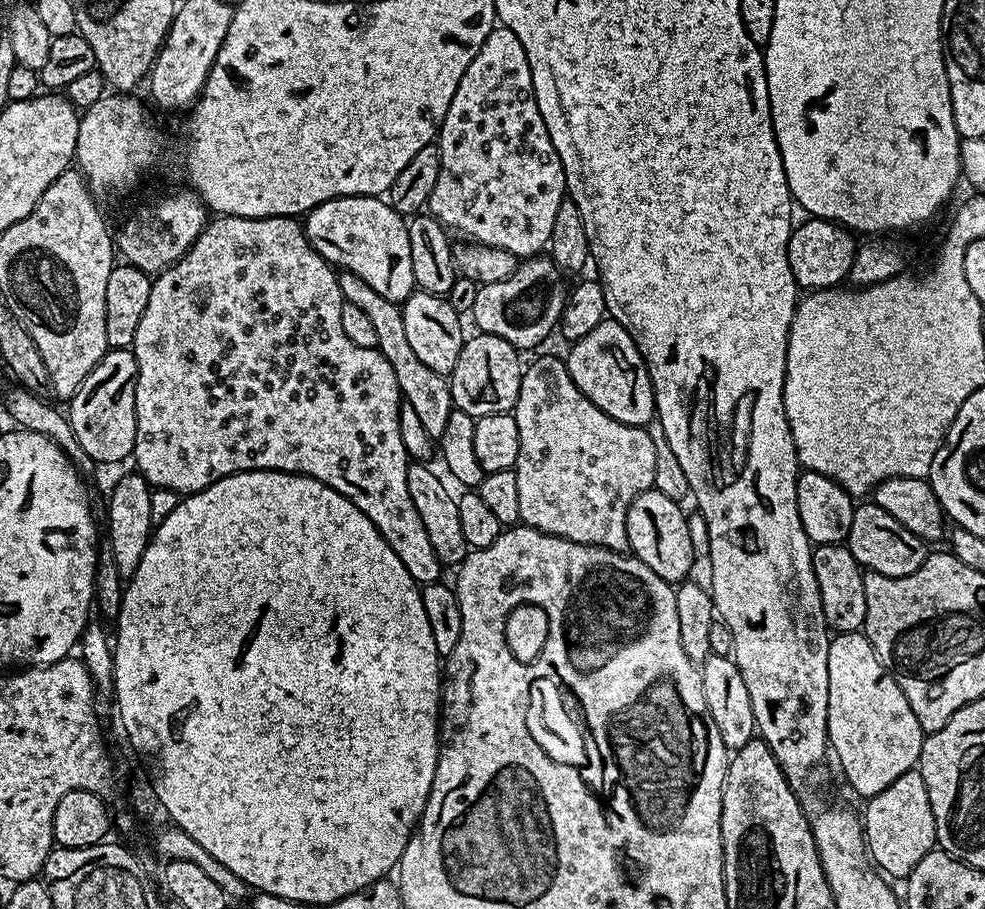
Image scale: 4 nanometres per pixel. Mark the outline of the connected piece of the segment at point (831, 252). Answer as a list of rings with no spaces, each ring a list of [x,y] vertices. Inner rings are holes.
[[[808,218],[805,221],[805,224],[797,223],[793,227],[788,239],[788,261],[797,289],[819,290],[843,285],[856,257],[857,237],[843,224],[835,224],[833,220]]]

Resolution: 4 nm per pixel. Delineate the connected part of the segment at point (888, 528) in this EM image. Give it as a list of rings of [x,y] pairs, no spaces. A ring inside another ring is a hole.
[[[860,502],[855,505],[846,547],[850,550],[850,554],[854,554],[861,569],[890,578],[914,574],[914,570],[918,570],[918,566],[922,566],[924,559],[930,555],[929,545],[922,538],[918,538],[914,530],[906,530],[906,526],[898,522],[898,518],[886,514],[882,506],[871,502]]]

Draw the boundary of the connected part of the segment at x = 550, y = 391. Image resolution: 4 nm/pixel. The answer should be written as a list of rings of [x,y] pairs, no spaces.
[[[540,356],[525,367],[514,415],[518,422],[518,458],[514,471],[518,478],[520,524],[570,542],[627,553],[626,514],[634,498],[657,483],[656,444],[649,429],[623,424],[598,410],[574,386],[567,363],[556,356]]]

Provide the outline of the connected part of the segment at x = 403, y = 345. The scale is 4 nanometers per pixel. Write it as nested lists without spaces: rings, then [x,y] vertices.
[[[341,271],[339,278],[340,289],[345,301],[359,306],[370,317],[370,322],[378,333],[376,347],[386,358],[386,362],[390,362],[390,366],[394,370],[394,378],[398,378],[403,403],[410,405],[411,409],[418,414],[419,421],[422,422],[423,429],[427,434],[433,438],[440,437],[442,430],[446,430],[446,418],[450,418],[454,407],[452,389],[445,377],[430,370],[430,366],[422,366],[418,354],[414,354],[410,342],[406,342],[406,326],[402,326],[401,305],[382,298],[382,294],[378,294],[378,290],[370,290],[370,286],[366,286],[366,282],[362,282],[362,278],[358,278],[358,274]]]

